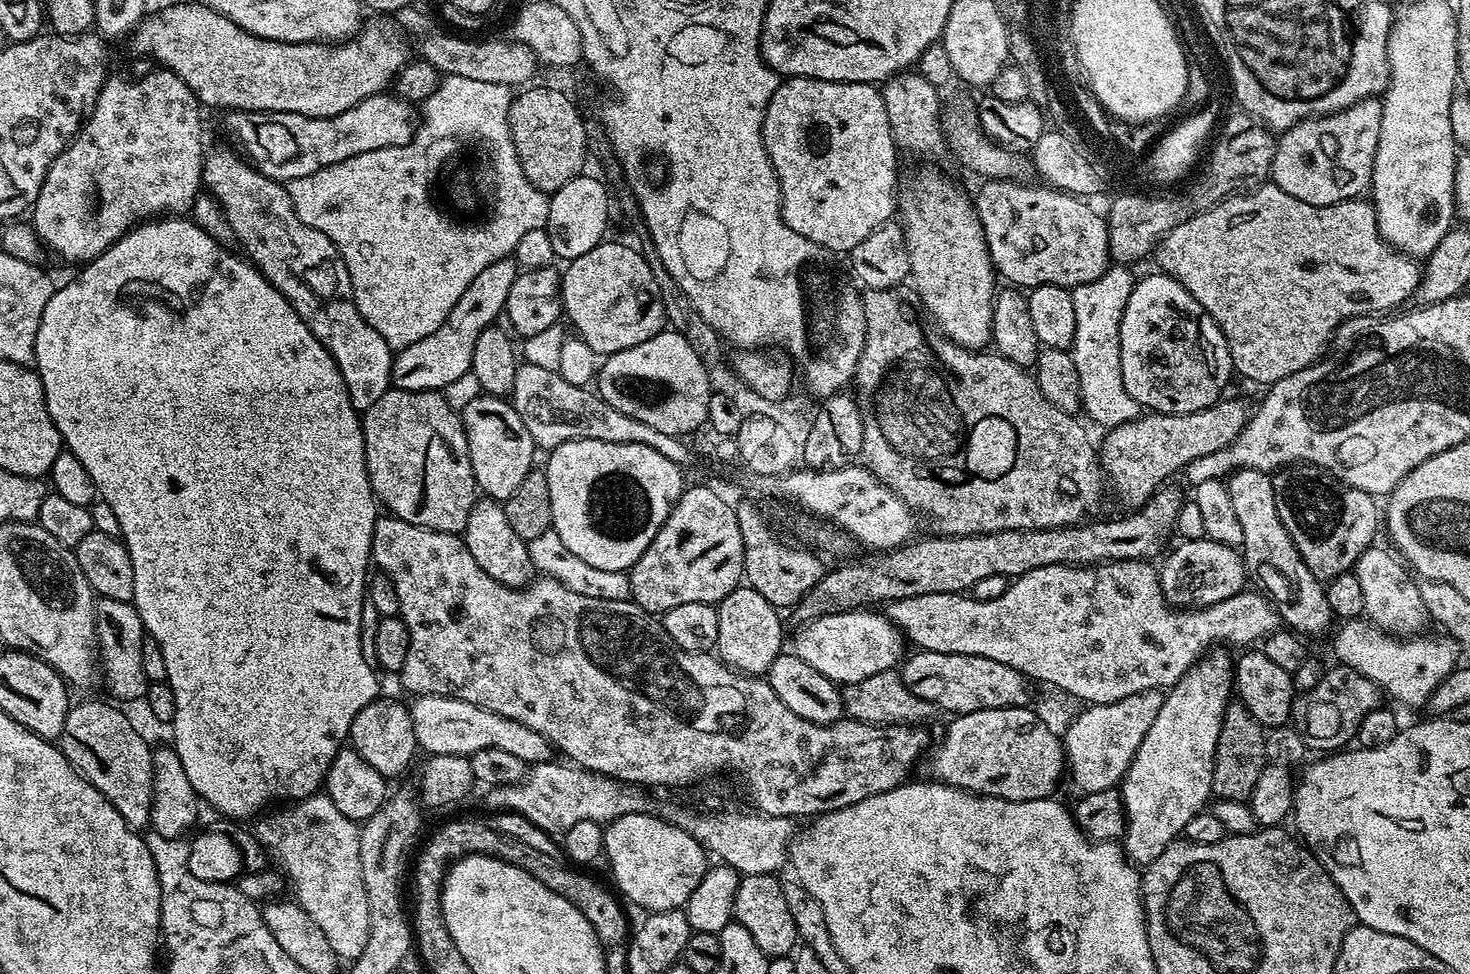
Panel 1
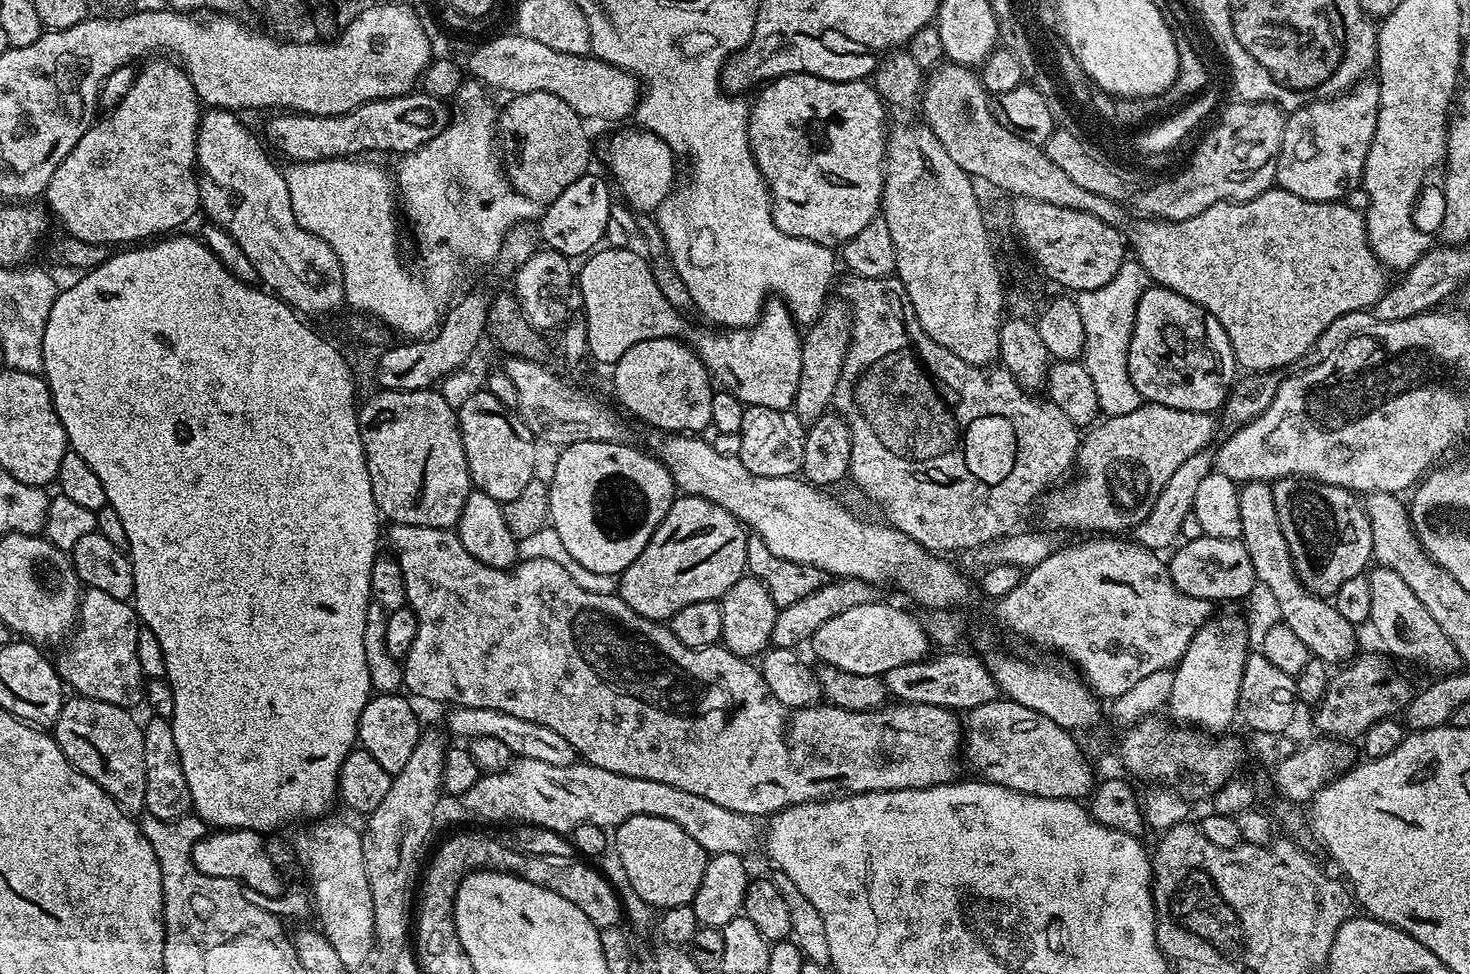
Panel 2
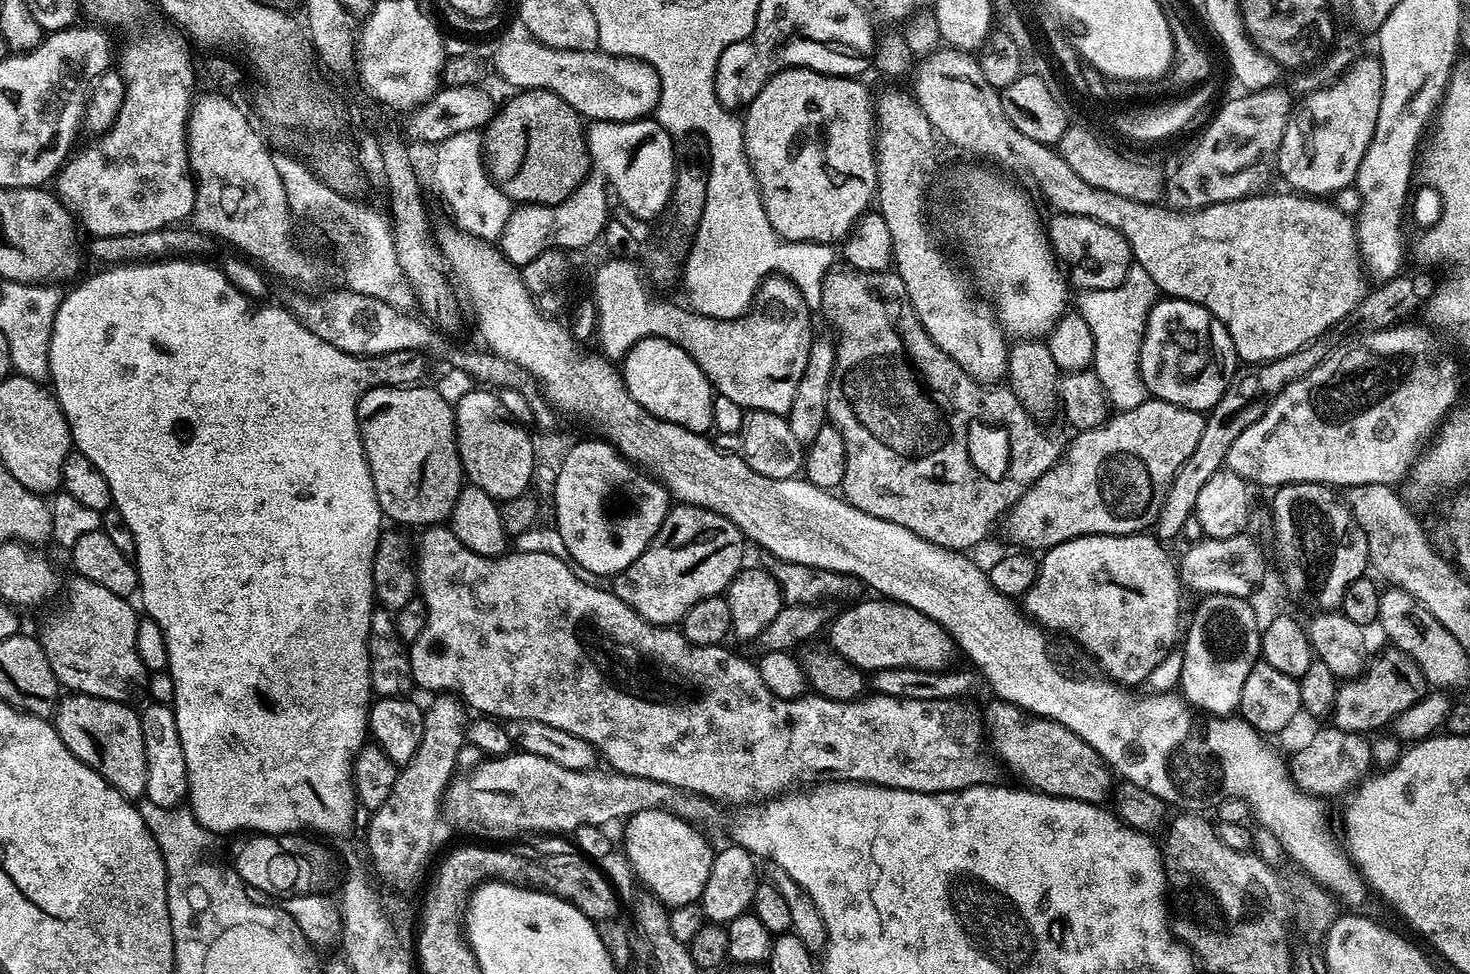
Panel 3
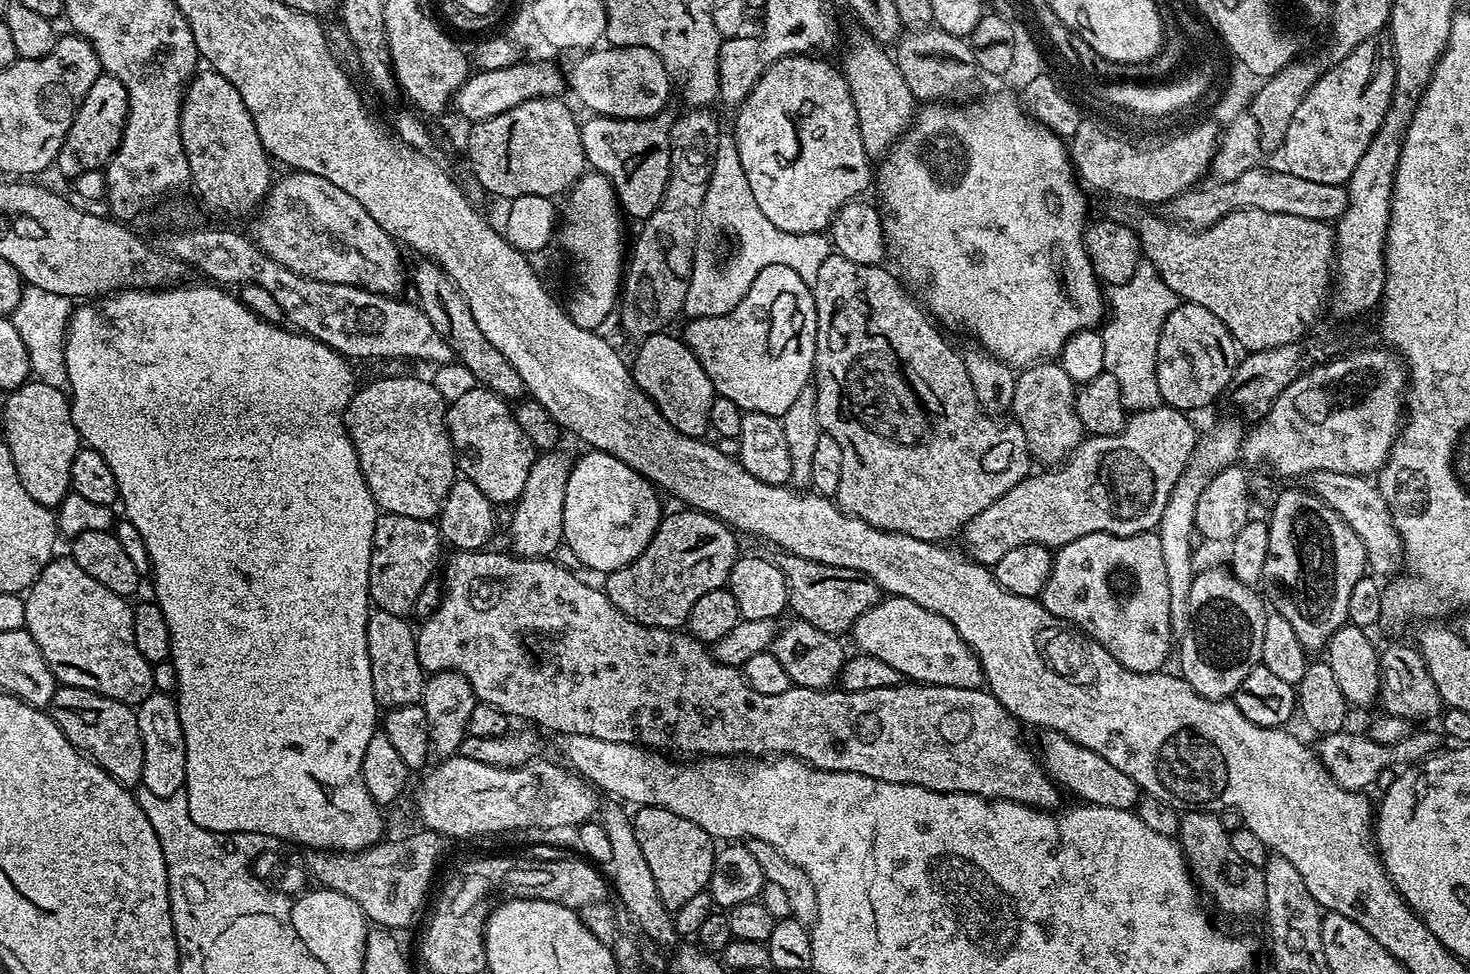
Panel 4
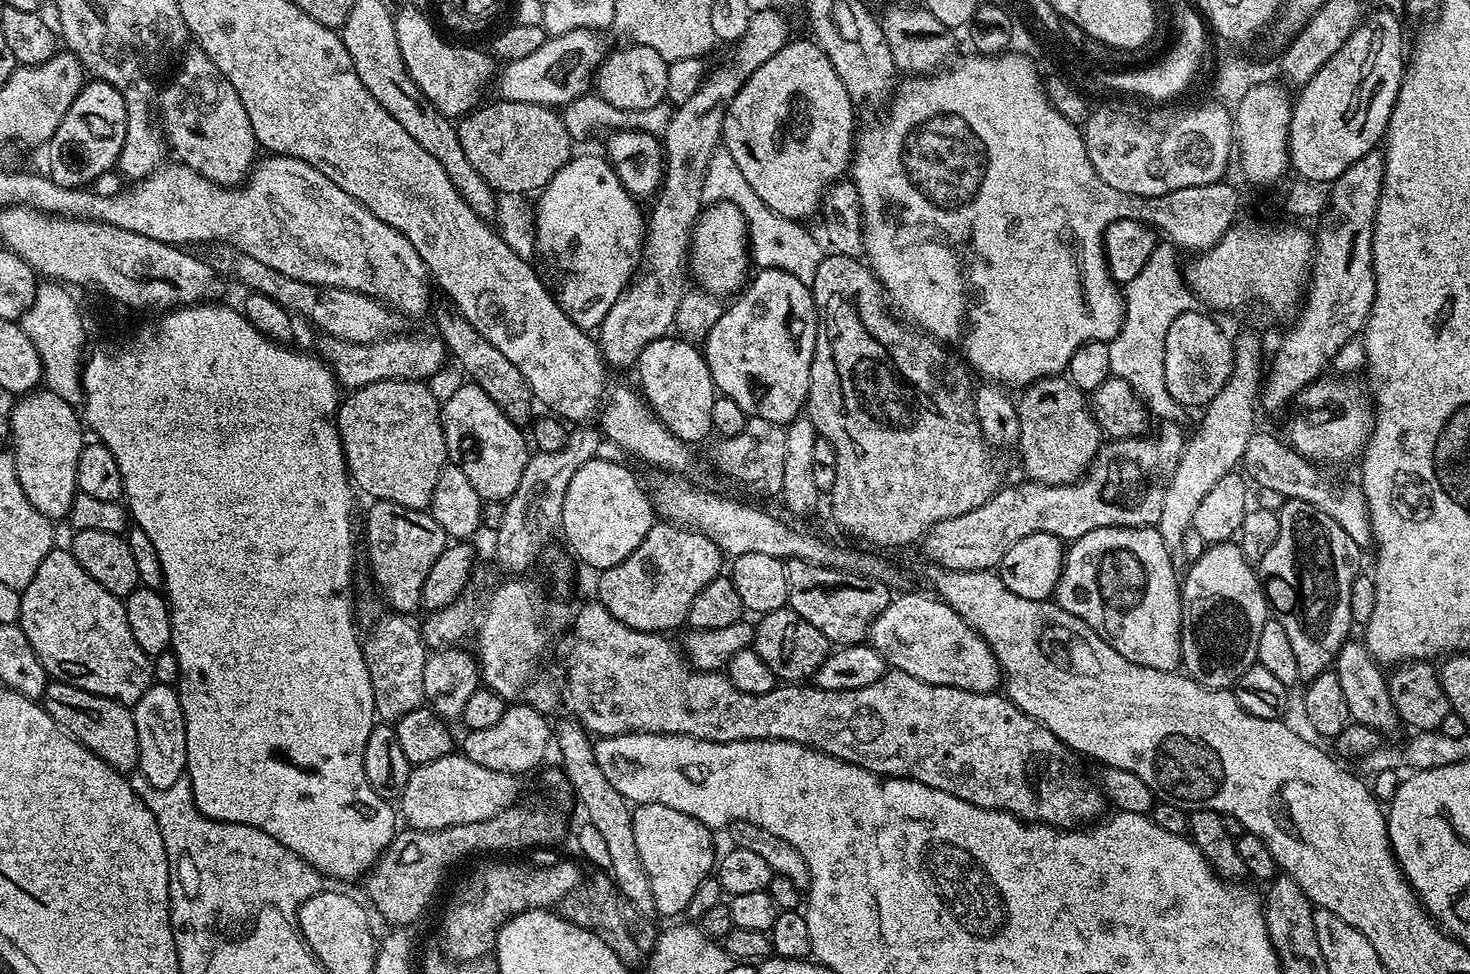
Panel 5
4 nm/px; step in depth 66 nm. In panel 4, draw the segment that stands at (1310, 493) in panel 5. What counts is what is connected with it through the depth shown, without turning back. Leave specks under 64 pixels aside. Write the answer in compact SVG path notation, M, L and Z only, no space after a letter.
M1318 470L1311 473L1311 480L1310 491L1322 502L1326 502L1326 506L1330 506L1330 510L1338 513L1346 522L1346 526L1350 526L1350 530L1354 530L1354 534L1358 534L1358 538L1366 550L1367 567L1377 577L1391 577L1397 571L1395 568L1399 564L1401 567L1402 545L1400 533L1392 525L1392 515L1387 502L1382 498L1379 487L1373 481L1371 484L1368 481L1371 479L1367 475L1338 474L1338 470Z

